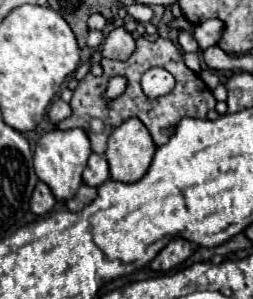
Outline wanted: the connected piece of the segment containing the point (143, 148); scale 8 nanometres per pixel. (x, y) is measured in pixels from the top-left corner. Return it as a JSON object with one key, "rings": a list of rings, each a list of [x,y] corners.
{"rings":[[[136,117],[116,127],[108,139],[106,159],[110,165],[110,179],[120,183],[134,183],[144,177],[154,157],[154,141]]]}

